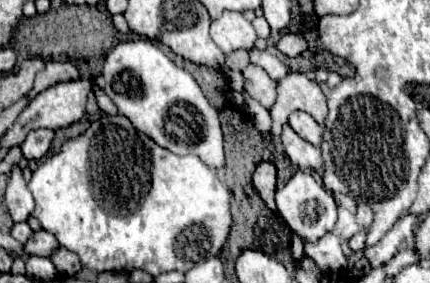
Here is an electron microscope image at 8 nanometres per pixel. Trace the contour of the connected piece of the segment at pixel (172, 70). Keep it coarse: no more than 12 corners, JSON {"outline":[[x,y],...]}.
{"outline":[[150,39],[106,55],[104,91],[138,131],[224,167],[218,111]]}

